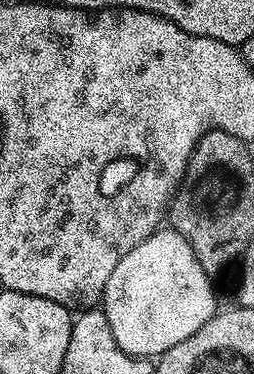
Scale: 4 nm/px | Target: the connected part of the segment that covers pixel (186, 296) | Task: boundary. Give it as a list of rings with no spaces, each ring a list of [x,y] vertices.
[[[172,230],[153,232],[131,254],[123,254],[119,266],[111,273],[105,287],[103,311],[107,314],[107,322],[111,322],[111,334],[115,334],[115,342],[127,354],[159,358],[171,346],[179,346],[183,338],[191,338],[199,326],[203,326],[219,310],[217,296],[213,293],[213,284],[209,281],[210,273],[196,260],[195,252],[189,240]]]

